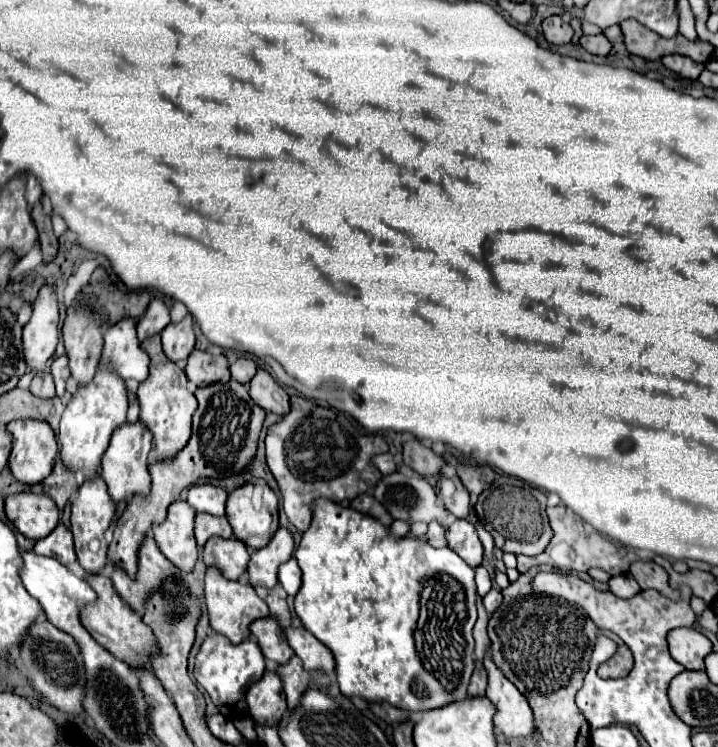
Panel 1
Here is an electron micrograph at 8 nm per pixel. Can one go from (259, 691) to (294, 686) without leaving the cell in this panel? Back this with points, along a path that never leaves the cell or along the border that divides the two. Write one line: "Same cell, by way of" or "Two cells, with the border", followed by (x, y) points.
Two cells, with the border (276, 672), (278, 673), (278, 676), (281, 678), (281, 681), (283, 681), (284, 696), (286, 697), (287, 705), (290, 710)

